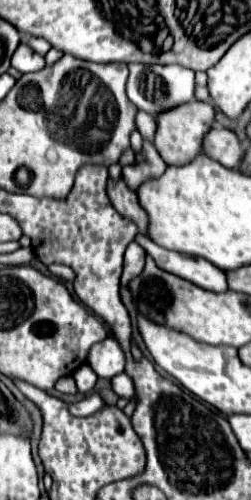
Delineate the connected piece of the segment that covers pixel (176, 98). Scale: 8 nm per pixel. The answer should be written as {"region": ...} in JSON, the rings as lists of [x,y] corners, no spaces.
{"region":[[[131,63],[129,65],[129,81],[127,81],[127,97],[129,101],[151,115],[159,115],[163,111],[175,109],[179,105],[185,105],[195,99],[193,89],[195,89],[195,73],[187,67],[181,65],[139,65]]]}

